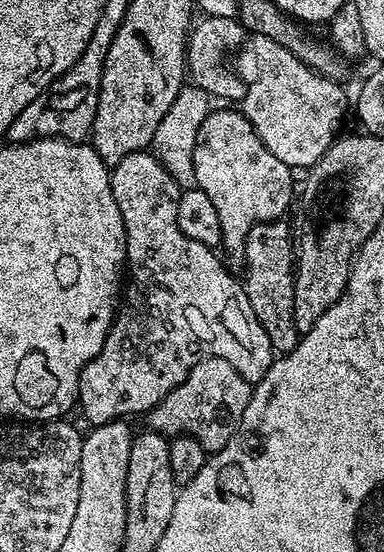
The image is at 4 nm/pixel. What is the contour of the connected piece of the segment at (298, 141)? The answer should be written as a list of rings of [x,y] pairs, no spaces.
[[[252,35],[247,42],[247,50],[253,53],[253,62],[257,65],[257,75],[245,88],[245,96],[240,99],[239,106],[248,122],[255,128],[259,140],[283,164],[290,168],[308,168],[315,165],[327,152],[331,143],[339,137],[337,129],[345,118],[345,94],[341,91],[342,83],[332,78],[324,78],[315,72],[303,60],[299,60],[283,48],[283,44],[275,44],[275,40],[267,40],[267,36]]]

